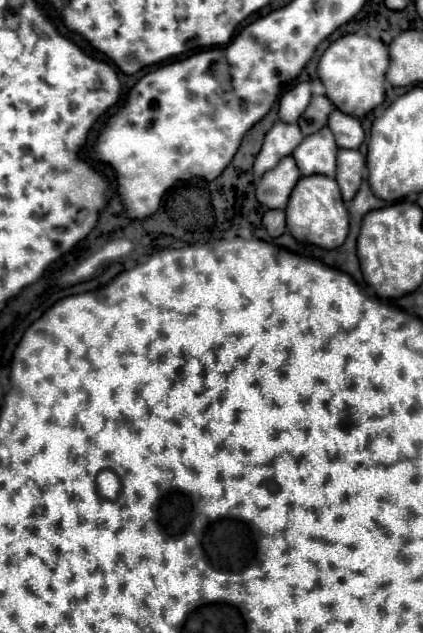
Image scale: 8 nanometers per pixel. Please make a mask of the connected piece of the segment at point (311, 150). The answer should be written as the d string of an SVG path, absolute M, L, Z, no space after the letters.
M327 126L321 128L321 132L305 136L303 142L293 150L293 158L297 160L297 168L301 168L303 176L335 176L335 156L337 144Z

